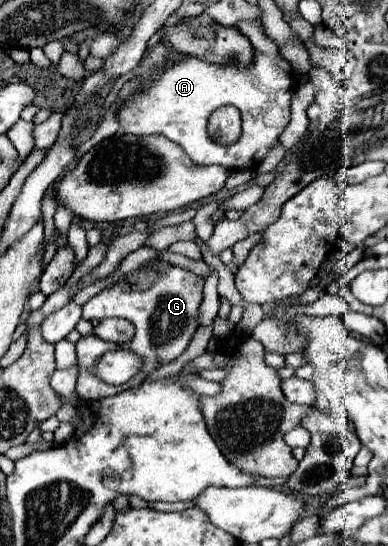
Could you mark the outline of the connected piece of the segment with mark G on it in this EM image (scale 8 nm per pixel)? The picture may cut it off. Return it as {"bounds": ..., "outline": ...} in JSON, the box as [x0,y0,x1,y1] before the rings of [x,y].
{"bounds":[82,263,203,381],"outline":[[[167,263],[167,271],[155,279],[147,291],[135,291],[127,283],[117,283],[111,289],[101,291],[89,299],[82,308],[83,318],[125,318],[135,325],[135,337],[129,341],[129,349],[143,357],[141,377],[143,381],[161,365],[177,359],[189,345],[193,333],[199,327],[199,305],[203,301],[203,283],[201,275],[195,275],[189,269]]]}

